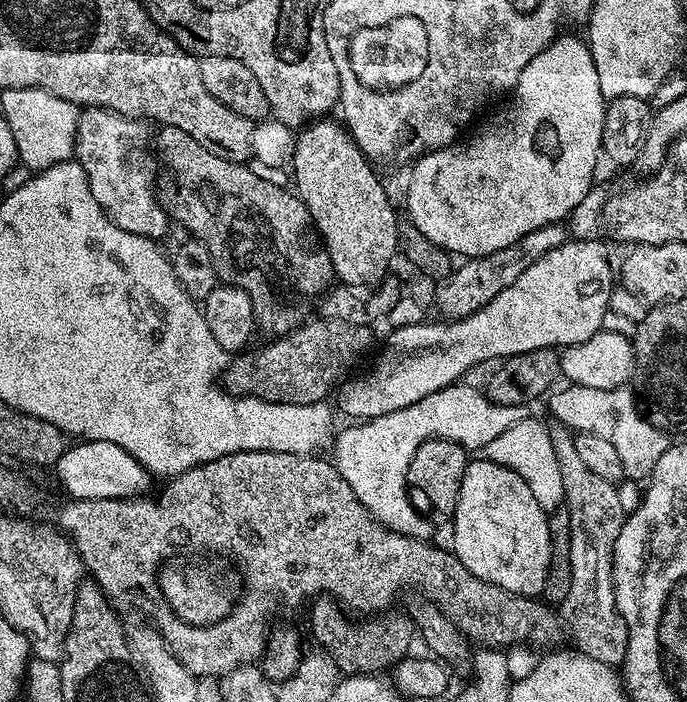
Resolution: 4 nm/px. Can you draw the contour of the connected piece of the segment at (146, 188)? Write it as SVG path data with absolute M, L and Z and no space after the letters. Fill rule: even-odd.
M85 108L80 112L80 121L76 131L75 159L86 170L86 178L90 182L90 190L108 215L122 230L130 230L130 234L145 236L151 240L159 241L160 236L168 232L170 217L161 201L158 199L158 188L152 185L152 175L156 168L148 161L148 148L150 152L150 132L148 136L147 123L136 118L125 118L108 108Z

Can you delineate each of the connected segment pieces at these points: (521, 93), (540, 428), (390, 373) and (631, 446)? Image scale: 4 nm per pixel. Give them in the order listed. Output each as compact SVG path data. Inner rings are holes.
M567 34L557 36L538 55L530 58L530 66L526 66L526 70L522 70L522 78L518 78L516 87L510 93L510 99L512 101L497 114L496 121L481 136L474 137L469 144L457 142L447 148L425 151L424 157L413 166L412 177L408 180L407 219L412 220L414 226L418 226L418 230L422 230L422 234L426 234L426 238L430 238L430 242L438 242L438 246L442 246L460 258L494 254L494 250L502 250L506 246L526 238L526 234L538 230L542 226L567 221L571 217L572 211L578 206L578 202L582 202L582 198L586 198L586 194L594 187L592 175L596 172L596 156L598 160L598 153L601 151L600 143L602 142L606 101L598 86L598 70L594 70L594 58L590 54L587 43L581 37L579 40L578 37L567 36Z
M529 418L510 426L498 438L486 445L483 455L490 462L506 466L530 486L534 498L538 498L538 506L546 510L555 510L564 504L564 491L562 490L562 470L552 454L552 443L548 433L549 425L540 420Z
M567 239L562 246L542 254L534 266L522 270L498 298L486 302L486 306L479 308L474 314L449 319L448 324L428 324L421 322L393 327L388 341L384 344L384 353L380 361L372 368L369 376L360 376L357 380L348 378L339 385L335 393L335 407L353 416L353 421L363 422L397 412L403 408L414 406L422 398L434 394L438 390L448 388L461 379L463 372L471 370L475 364L483 360L503 361L509 356L526 354L530 350L554 348L563 350L570 344L586 342L595 332L602 329L602 318L610 311L612 303L612 289L614 287L614 264L608 261L608 248L603 239L590 240Z
M574 384L555 392L547 397L548 408L553 416L551 419L555 423L564 425L576 434L589 432L598 434L598 438L606 438L606 442L610 442L610 446L614 446L618 453L627 479L640 482L651 476L654 466L658 466L658 458L662 458L662 454L666 454L670 447L670 436L649 422L647 415L638 407L637 397L631 387L590 390L590 386Z

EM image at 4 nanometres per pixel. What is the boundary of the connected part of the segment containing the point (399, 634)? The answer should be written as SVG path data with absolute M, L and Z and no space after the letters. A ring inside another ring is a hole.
M321 594L311 601L311 635L323 641L326 650L333 655L339 671L344 674L380 674L383 668L391 669L413 651L414 627L411 618L403 611L385 610L371 618L364 618L361 624L348 624L345 609L327 594Z

